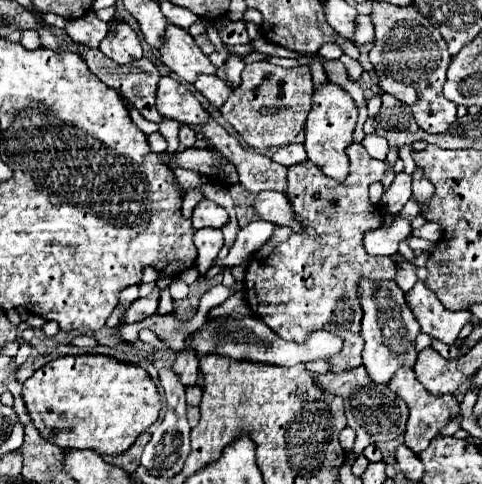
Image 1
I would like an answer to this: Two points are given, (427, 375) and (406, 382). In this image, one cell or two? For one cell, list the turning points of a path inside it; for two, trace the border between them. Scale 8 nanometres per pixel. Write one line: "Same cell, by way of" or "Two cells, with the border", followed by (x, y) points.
Two cells, with the border (413, 369), (417, 380), (431, 394), (453, 393)

